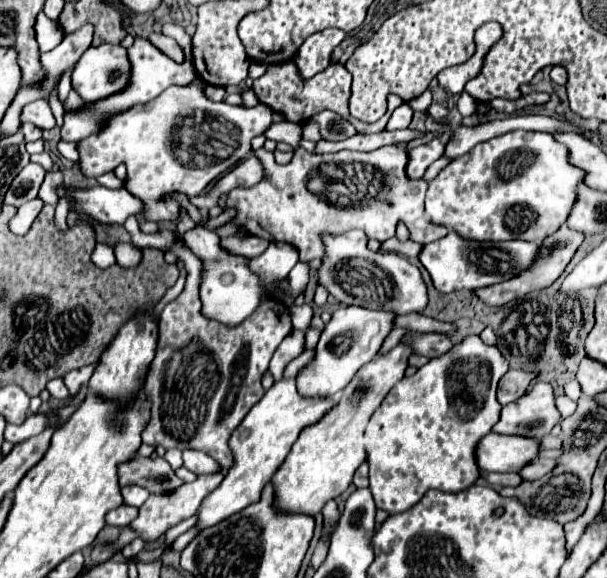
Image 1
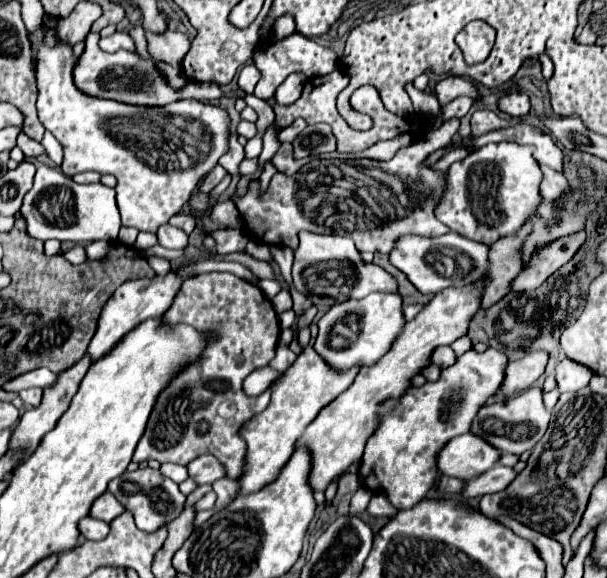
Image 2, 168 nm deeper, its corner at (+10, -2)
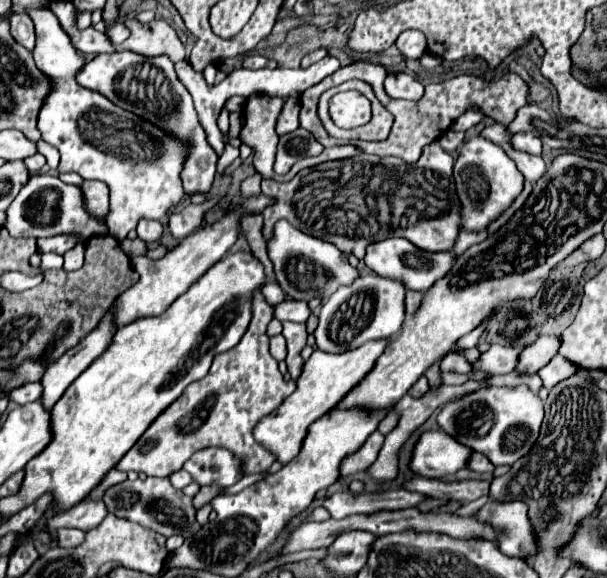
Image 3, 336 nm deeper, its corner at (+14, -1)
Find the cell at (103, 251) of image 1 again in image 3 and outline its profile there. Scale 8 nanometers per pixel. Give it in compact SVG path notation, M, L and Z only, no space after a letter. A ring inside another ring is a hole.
M44 253L40 267L42 269L60 269L62 263L64 263L62 255L58 255L58 253Z

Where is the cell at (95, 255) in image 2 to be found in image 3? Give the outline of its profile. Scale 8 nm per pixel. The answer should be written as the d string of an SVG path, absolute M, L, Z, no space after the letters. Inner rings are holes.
M78 243L78 245L72 247L70 251L66 251L66 253L64 253L64 269L66 269L66 271L76 271L76 269L80 269L82 263L84 263L84 251L86 251L84 243Z

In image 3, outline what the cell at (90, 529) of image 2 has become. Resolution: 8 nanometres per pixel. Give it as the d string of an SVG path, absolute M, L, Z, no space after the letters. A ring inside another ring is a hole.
M58 529L58 543L60 547L76 547L84 541L84 531L80 529Z

